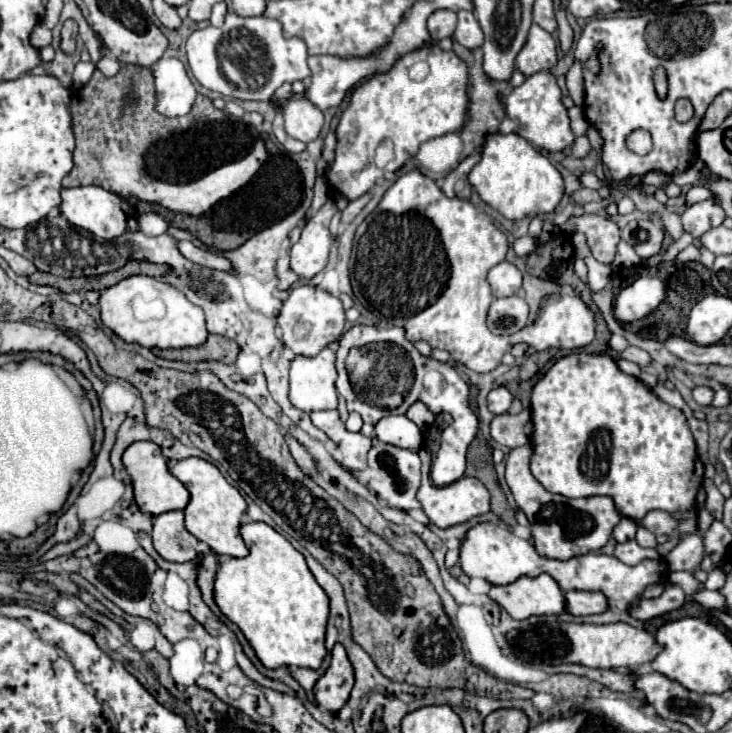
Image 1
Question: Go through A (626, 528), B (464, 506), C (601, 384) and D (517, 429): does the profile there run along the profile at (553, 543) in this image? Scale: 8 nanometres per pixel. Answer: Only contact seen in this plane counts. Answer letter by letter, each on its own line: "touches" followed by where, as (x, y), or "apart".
A: touches (615, 525)
B: apart
C: touches (564, 495)
D: touches (518, 445)

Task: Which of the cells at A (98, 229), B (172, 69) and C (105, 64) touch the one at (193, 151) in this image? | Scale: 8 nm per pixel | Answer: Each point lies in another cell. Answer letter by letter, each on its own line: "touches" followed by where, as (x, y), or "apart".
A: touches (99, 187)
B: touches (170, 117)
C: touches (115, 74)

